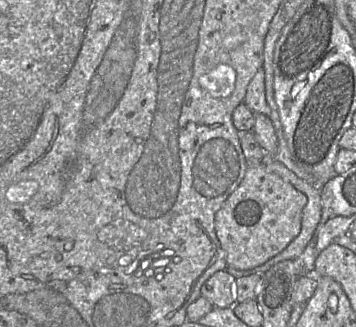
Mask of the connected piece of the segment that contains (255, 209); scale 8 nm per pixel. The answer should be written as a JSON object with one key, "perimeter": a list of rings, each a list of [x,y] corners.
{"perimeter":[[[264,164],[249,165],[240,184],[215,214],[215,233],[225,252],[227,266],[237,270],[253,269],[281,253],[300,233],[306,203],[307,197],[302,192],[268,170]]]}

